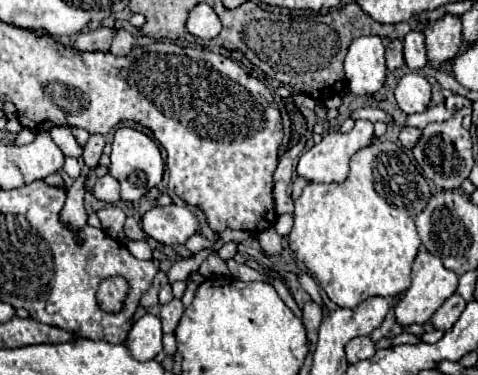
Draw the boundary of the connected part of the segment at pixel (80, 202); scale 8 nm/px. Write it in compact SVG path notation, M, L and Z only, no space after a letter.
M78 176L74 180L74 184L68 188L68 198L66 198L66 204L64 204L64 210L60 214L62 222L72 226L74 230L78 230L80 226L86 224L86 210L84 210L84 184L86 184L86 178L84 176Z

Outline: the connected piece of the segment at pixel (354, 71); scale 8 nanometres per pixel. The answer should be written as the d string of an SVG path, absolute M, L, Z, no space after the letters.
M380 36L356 38L344 58L344 72L352 94L374 94L384 86L386 62Z

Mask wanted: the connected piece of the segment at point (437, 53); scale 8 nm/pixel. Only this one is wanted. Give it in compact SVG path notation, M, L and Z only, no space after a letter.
M444 14L440 20L428 22L424 36L430 66L442 66L462 50L462 22L454 14Z

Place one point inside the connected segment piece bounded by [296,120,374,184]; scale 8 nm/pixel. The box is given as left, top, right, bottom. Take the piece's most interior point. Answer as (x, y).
(327, 161)

